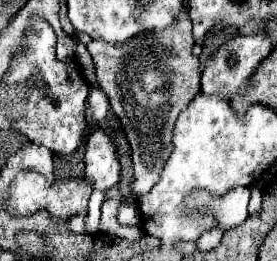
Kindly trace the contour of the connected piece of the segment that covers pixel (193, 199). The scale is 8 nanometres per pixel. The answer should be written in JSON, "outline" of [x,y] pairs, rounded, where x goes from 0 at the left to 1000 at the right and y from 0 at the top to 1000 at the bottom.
{"outline":[[[859,716],[830,728],[823,751],[801,751],[801,759],[773,759],[744,743],[715,743],[715,751],[693,743],[671,759],[671,789],[686,805],[729,805],[744,789],[773,828],[787,828],[794,874],[838,874],[881,851],[899,766],[903,720]]]}

